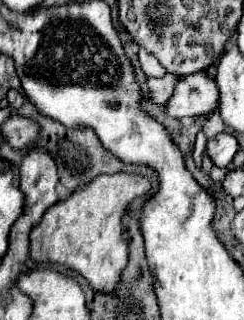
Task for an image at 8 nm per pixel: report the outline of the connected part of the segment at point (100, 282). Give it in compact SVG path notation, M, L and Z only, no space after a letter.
M102 174L80 186L68 200L56 202L44 212L40 224L30 234L30 256L34 262L62 262L82 274L94 292L110 294L128 264L128 244L124 238L122 214L132 198L150 190L150 182L134 174Z

